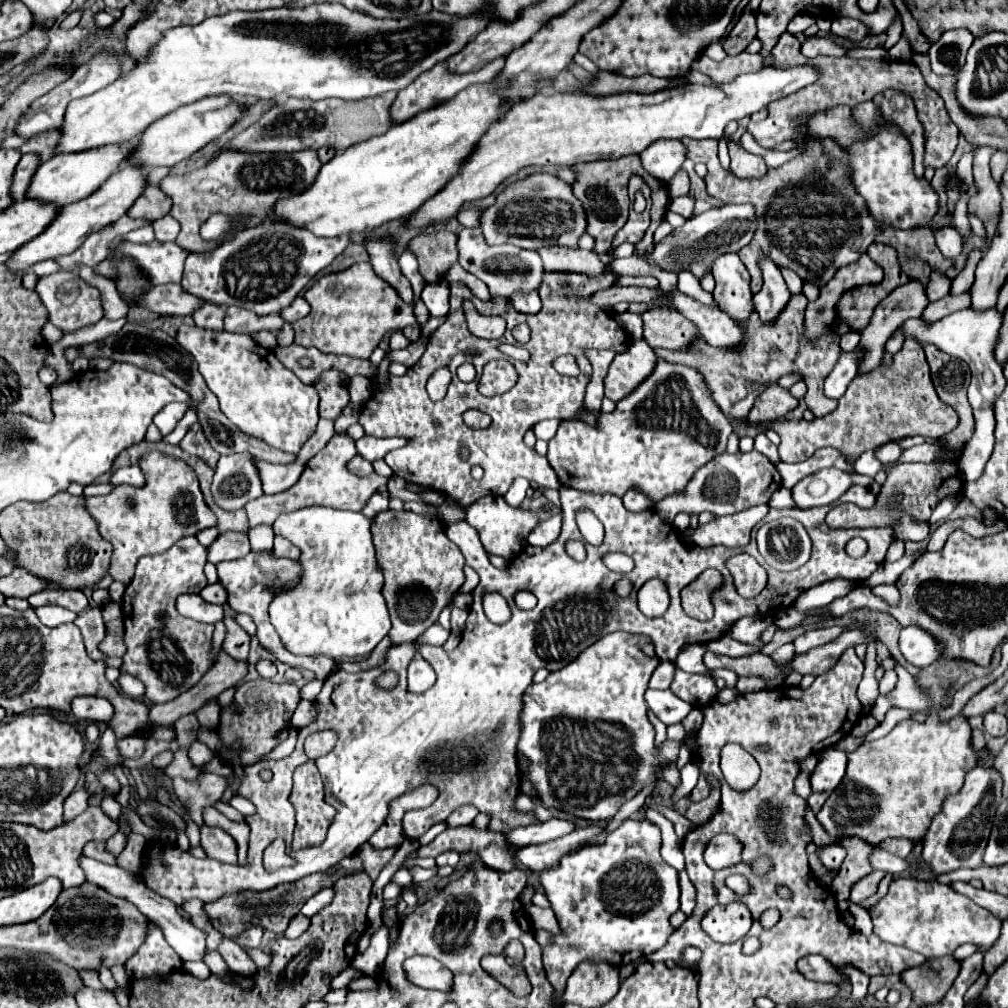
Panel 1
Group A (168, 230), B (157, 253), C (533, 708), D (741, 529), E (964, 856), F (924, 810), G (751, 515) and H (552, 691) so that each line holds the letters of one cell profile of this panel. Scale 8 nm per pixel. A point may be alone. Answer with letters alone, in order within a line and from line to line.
A
B
C H
D G
E
F

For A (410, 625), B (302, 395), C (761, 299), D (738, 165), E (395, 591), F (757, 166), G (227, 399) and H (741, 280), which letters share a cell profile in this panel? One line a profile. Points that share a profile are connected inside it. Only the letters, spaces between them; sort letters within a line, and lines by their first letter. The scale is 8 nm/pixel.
A E
B G
C
D F
H

